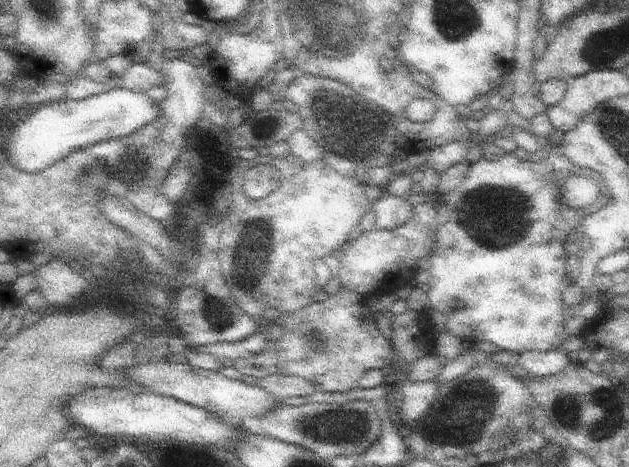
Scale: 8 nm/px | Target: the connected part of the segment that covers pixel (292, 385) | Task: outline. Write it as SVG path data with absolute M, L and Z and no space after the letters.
M275 371L260 379L259 386L280 402L285 402L286 398L312 396L318 391L316 384L308 382L301 376L279 374Z

